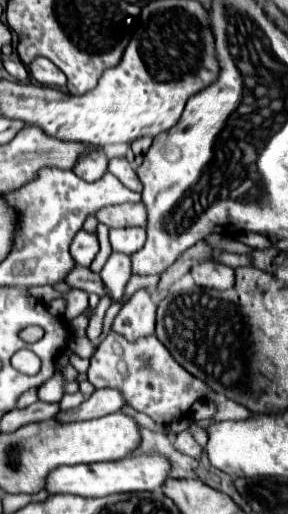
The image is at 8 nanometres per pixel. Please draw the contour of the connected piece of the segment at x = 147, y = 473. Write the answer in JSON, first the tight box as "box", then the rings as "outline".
{"box":[44,454,168,498],"outline":[[[144,454],[144,456],[126,456],[116,462],[96,462],[96,464],[76,464],[76,466],[58,466],[48,476],[44,490],[50,494],[76,494],[84,498],[108,496],[118,492],[140,492],[140,490],[156,490],[168,478],[168,460],[160,454]]]}

